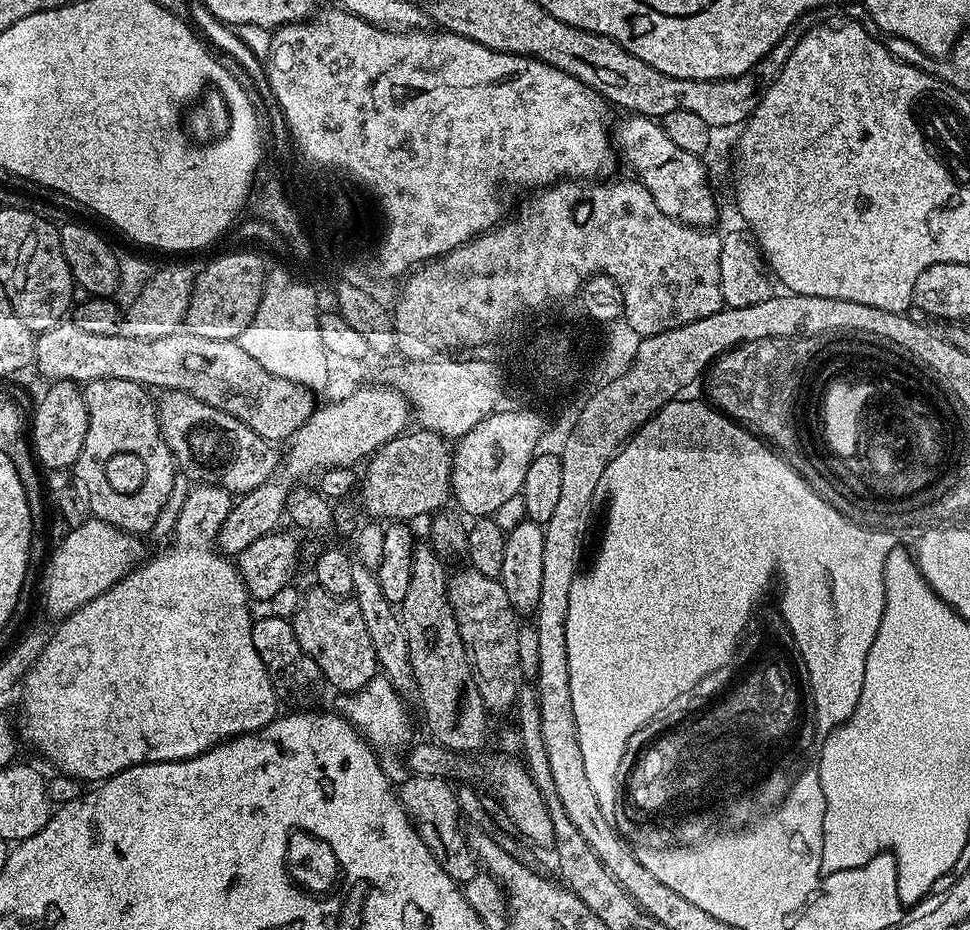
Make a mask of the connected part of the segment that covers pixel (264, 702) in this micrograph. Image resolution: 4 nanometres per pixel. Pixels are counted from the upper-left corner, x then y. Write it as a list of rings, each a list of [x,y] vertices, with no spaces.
[[[200,484],[180,504],[180,517],[176,520],[176,537],[172,540],[172,548],[151,556],[137,565],[121,580],[100,597],[88,601],[77,612],[70,613],[55,626],[56,633],[45,639],[44,649],[36,664],[28,671],[22,681],[24,688],[24,725],[18,728],[19,735],[24,736],[56,767],[57,773],[73,776],[74,779],[87,782],[103,782],[117,776],[122,770],[133,768],[139,764],[161,764],[171,760],[189,760],[200,756],[216,744],[232,740],[236,736],[245,736],[265,728],[278,715],[276,703],[278,697],[270,682],[270,674],[258,658],[258,650],[254,650],[252,637],[253,617],[250,618],[250,597],[245,590],[235,563],[222,555],[218,547],[218,537],[222,522],[230,514],[234,500],[225,488],[216,488],[213,484]]]

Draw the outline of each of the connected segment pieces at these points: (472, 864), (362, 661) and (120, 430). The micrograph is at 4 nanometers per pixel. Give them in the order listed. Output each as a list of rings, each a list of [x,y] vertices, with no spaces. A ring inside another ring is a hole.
[[[409,775],[409,780],[404,785],[399,785],[398,795],[400,805],[406,810],[409,820],[416,828],[416,833],[426,842],[430,854],[450,874],[450,878],[463,886],[474,878],[478,871],[475,856],[468,849],[465,829],[460,829],[460,804],[452,793],[452,788],[443,776],[417,776]]]
[[[317,587],[311,591],[303,593],[299,608],[291,618],[298,646],[302,646],[302,650],[314,658],[325,681],[333,684],[337,693],[351,694],[362,690],[366,682],[378,675],[375,650],[362,610],[355,599],[326,594],[326,590]]]
[[[102,378],[92,380],[82,388],[86,410],[88,411],[88,429],[86,430],[86,442],[82,442],[82,454],[71,466],[71,474],[74,482],[86,493],[86,499],[90,501],[92,516],[97,520],[106,522],[123,532],[133,534],[145,534],[160,520],[168,499],[172,496],[172,487],[176,484],[178,469],[176,461],[172,459],[172,451],[166,446],[164,435],[160,429],[160,418],[158,415],[158,404],[153,393],[147,387],[138,382],[130,382],[122,378]],[[114,454],[138,454],[146,466],[146,482],[140,492],[127,496],[118,494],[118,490],[110,490],[110,482],[106,482],[106,462],[114,458]]]

